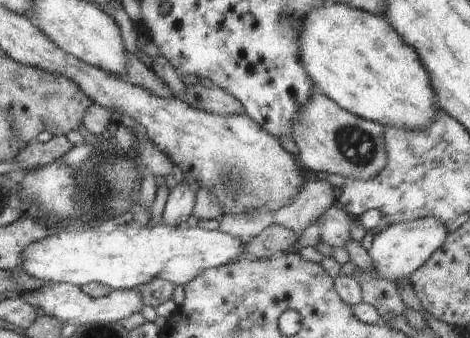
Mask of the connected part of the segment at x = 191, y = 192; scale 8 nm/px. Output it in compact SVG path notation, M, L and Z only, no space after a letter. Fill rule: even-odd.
M191 182L177 184L169 192L164 211L162 213L162 224L171 227L178 227L193 214L195 207L195 190L196 187Z

